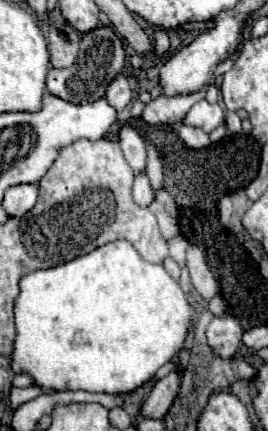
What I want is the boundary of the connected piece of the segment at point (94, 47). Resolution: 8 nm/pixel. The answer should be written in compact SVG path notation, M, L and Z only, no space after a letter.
M99 25L97 29L85 33L81 39L81 51L77 57L75 67L67 69L55 69L51 67L47 73L47 91L59 99L65 99L75 105L87 105L93 103L101 97L105 97L105 91L109 83L123 71L125 67L125 49L123 49L123 39L115 33L111 25Z

